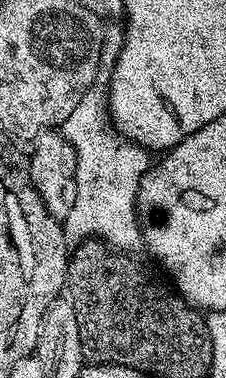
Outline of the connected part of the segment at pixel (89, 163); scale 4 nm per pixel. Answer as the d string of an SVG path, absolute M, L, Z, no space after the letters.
M100 75L92 87L88 87L82 101L76 103L72 115L62 121L60 132L74 149L76 199L72 203L72 211L68 211L64 219L67 242L97 239L106 242L112 249L137 254L137 249L143 248L140 221L138 225L138 192L142 176L152 167L152 157L142 146L112 128L105 76Z

